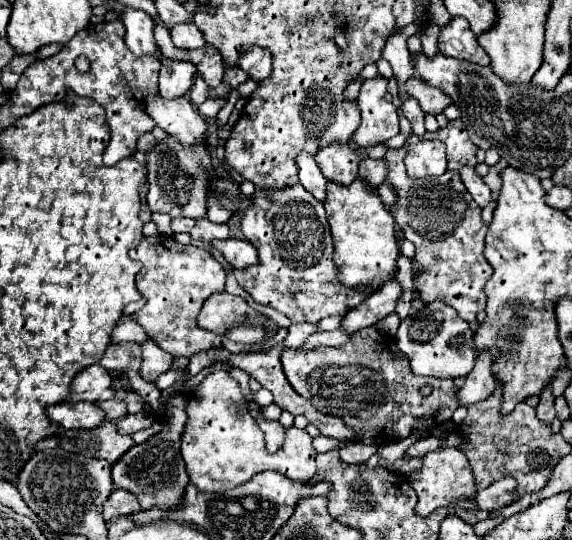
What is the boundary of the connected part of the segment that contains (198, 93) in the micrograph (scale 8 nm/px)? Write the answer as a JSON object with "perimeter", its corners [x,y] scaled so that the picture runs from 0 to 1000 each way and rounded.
{"perimeter":[[[343,128],[343,150],[339,150],[336,165],[332,165],[332,187],[336,187],[339,194],[350,194],[350,191],[360,187],[360,183],[364,183],[364,157],[357,154],[350,131]]]}

